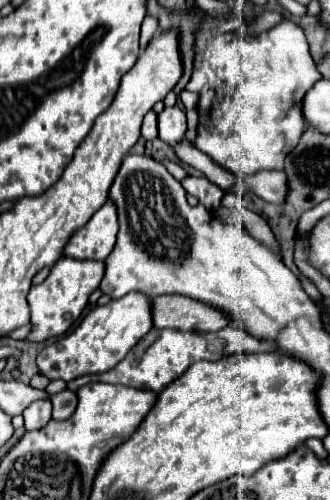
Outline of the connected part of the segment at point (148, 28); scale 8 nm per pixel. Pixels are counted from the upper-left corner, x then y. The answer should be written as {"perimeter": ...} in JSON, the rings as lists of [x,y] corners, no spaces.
{"perimeter":[[[145,17],[145,19],[143,19],[143,25],[141,25],[141,49],[143,49],[145,45],[149,45],[149,41],[151,41],[153,35],[155,35],[155,31],[157,31],[157,19]]]}

